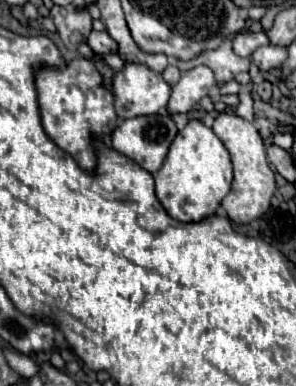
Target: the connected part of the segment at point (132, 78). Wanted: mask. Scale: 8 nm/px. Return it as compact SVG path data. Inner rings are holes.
M125 62L125 68L113 74L113 96L119 118L149 116L167 104L171 86L145 64Z

